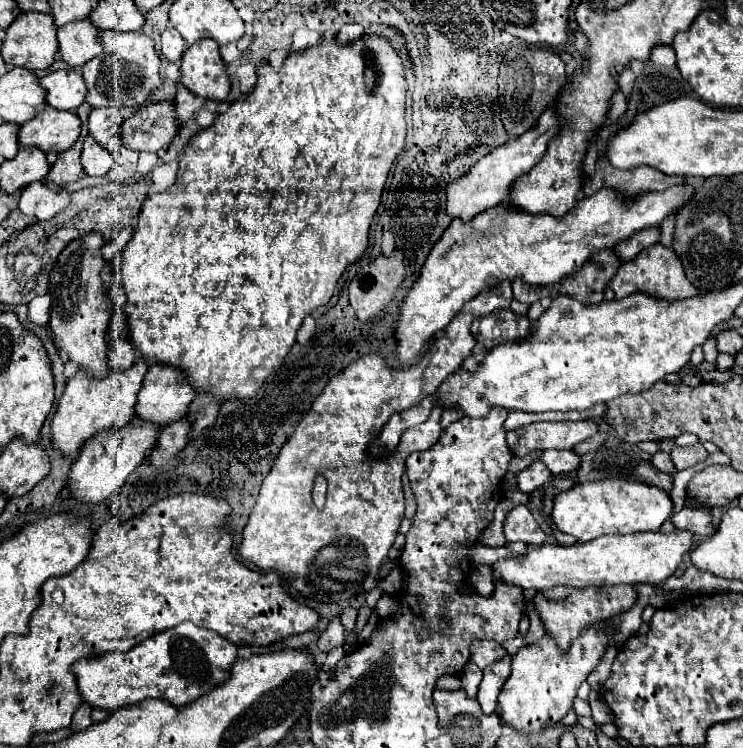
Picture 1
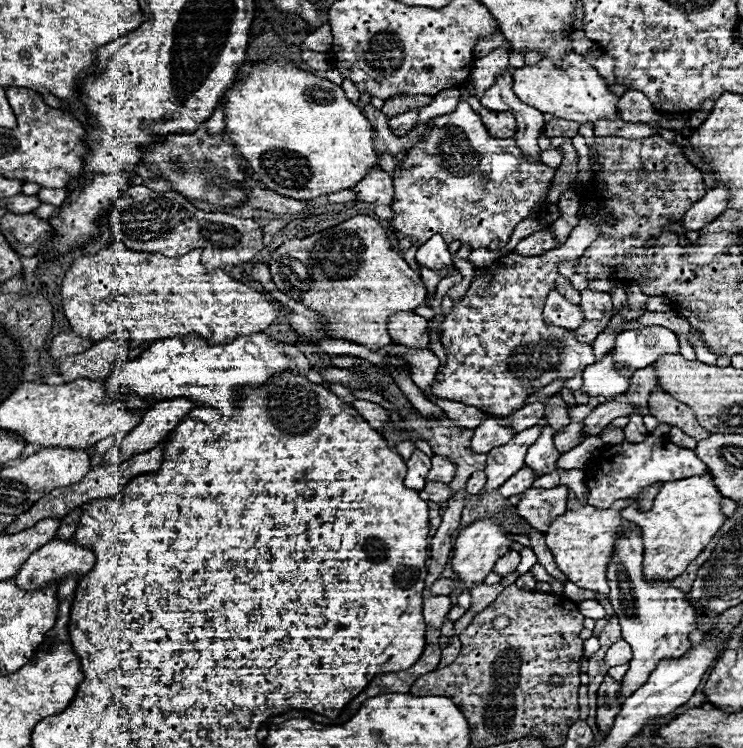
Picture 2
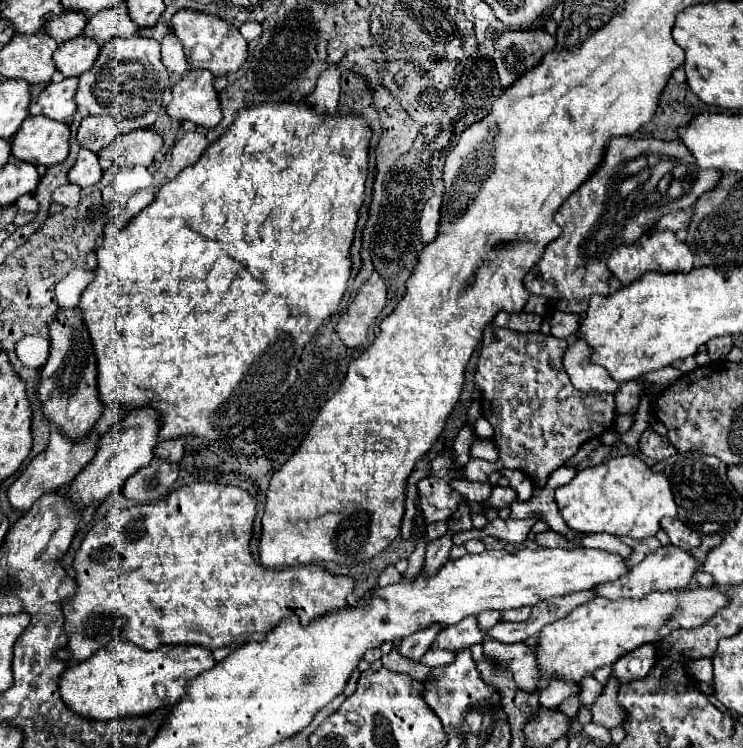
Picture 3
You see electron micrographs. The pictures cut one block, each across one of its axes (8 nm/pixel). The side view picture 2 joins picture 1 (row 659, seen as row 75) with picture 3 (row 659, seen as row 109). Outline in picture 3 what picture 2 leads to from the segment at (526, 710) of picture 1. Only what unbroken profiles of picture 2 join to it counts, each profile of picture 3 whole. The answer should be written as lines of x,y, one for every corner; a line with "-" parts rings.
718,586
686,588
670,592
650,592
642,600
594,598
574,608
566,618
542,628
538,642
530,648
536,654
540,676
580,684
586,674
602,666
612,666
620,656
642,644
654,644
668,636
674,628
696,628
716,614
726,602
726,594

